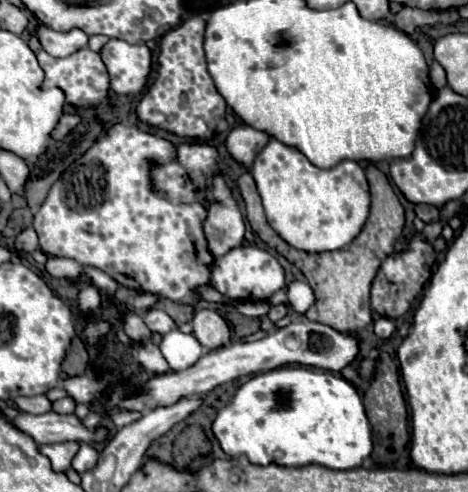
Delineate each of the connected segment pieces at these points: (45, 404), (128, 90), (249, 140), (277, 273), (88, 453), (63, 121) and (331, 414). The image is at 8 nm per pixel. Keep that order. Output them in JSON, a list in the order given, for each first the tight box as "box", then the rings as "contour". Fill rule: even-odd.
[{"box":[16,395,52,413],"contour":[[[36,395],[36,397],[18,397],[16,407],[26,413],[48,413],[52,411],[52,403],[46,395]]]},{"box":[100,39,152,95],"contour":[[[110,39],[100,57],[110,75],[110,87],[120,95],[140,93],[152,71],[152,51],[146,45],[130,45],[122,39]]]},{"box":[226,125,270,167],"contour":[[[242,125],[230,131],[226,139],[226,147],[236,161],[240,161],[244,167],[250,167],[258,151],[268,143],[268,139],[270,137],[264,131]]]},{"box":[210,245,286,301],"contour":[[[242,245],[214,261],[210,285],[232,301],[268,301],[274,293],[286,287],[286,279],[284,269],[276,257],[254,245]]]},{"box":[72,443,98,475],"contour":[[[82,443],[80,449],[78,449],[78,453],[76,453],[76,457],[72,459],[72,469],[74,469],[78,475],[82,475],[82,473],[94,469],[96,459],[98,459],[96,449],[94,449],[92,445],[88,445],[88,443]]]},{"box":[52,111,80,139],"contour":[[[68,111],[68,113],[64,113],[64,115],[60,117],[60,123],[56,125],[52,137],[54,137],[54,139],[66,137],[66,135],[68,135],[68,133],[78,125],[78,123],[80,123],[80,115],[78,115],[76,111]]]},{"box":[212,365,372,469],"contour":[[[284,365],[284,367],[278,367],[278,369],[255,375],[244,383],[238,389],[238,393],[227,403],[226,407],[222,407],[218,411],[218,415],[216,415],[214,423],[212,423],[212,433],[214,433],[216,441],[218,441],[226,455],[238,457],[238,453],[240,453],[240,455],[246,455],[250,459],[250,463],[256,463],[256,465],[276,463],[276,465],[286,465],[286,467],[302,467],[302,465],[316,463],[316,465],[324,465],[324,467],[330,467],[330,469],[356,469],[372,453],[372,429],[368,427],[368,417],[366,417],[362,398],[357,388],[352,383],[348,383],[342,375],[336,375],[332,371],[325,371],[315,367],[300,367],[300,365],[296,365],[296,367],[294,365]]]}]

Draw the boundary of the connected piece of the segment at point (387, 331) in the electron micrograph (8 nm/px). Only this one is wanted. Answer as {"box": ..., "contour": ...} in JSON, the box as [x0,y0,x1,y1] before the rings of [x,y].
{"box":[374,317,396,339],"contour":[[[382,317],[382,319],[378,319],[378,321],[374,323],[374,333],[376,333],[378,337],[382,337],[382,339],[388,339],[394,329],[396,329],[396,325],[394,325],[394,321],[388,319],[388,317]]]}

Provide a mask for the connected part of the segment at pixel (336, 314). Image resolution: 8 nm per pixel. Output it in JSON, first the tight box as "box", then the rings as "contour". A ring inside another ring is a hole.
{"box":[238,163,404,335],"contour":[[[372,163],[366,167],[366,177],[368,177],[370,195],[372,195],[370,217],[368,217],[366,225],[362,227],[360,235],[350,243],[348,253],[344,253],[344,255],[340,255],[340,251],[308,255],[306,251],[290,247],[270,227],[270,223],[266,219],[266,213],[264,213],[264,207],[262,207],[262,201],[260,201],[260,195],[256,191],[256,183],[254,183],[252,173],[246,171],[238,179],[240,193],[242,193],[242,199],[246,203],[246,215],[248,215],[248,221],[252,225],[254,233],[258,233],[258,237],[264,243],[268,243],[268,247],[276,249],[290,263],[294,263],[304,273],[304,277],[308,279],[312,291],[316,295],[316,303],[306,311],[306,317],[312,319],[312,321],[320,321],[324,325],[330,325],[338,331],[352,333],[352,335],[358,335],[360,329],[372,321],[372,315],[370,315],[370,285],[372,285],[372,279],[374,279],[380,263],[394,251],[394,241],[402,233],[402,227],[404,227],[404,207],[400,205],[388,177],[380,169],[376,169]],[[328,255],[332,255],[332,265],[328,261]]]}

